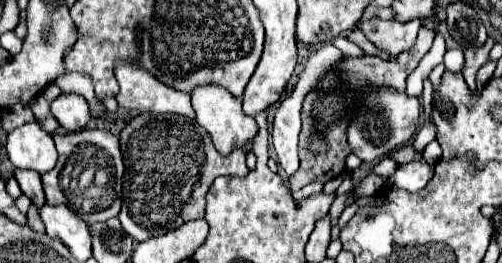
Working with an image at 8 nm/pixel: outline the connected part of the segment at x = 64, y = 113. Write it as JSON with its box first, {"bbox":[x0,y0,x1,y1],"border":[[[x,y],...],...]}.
{"bbox":[51,94,91,132],"border":[[[61,94],[51,102],[51,114],[67,132],[77,132],[91,120],[87,100],[79,94]]]}

